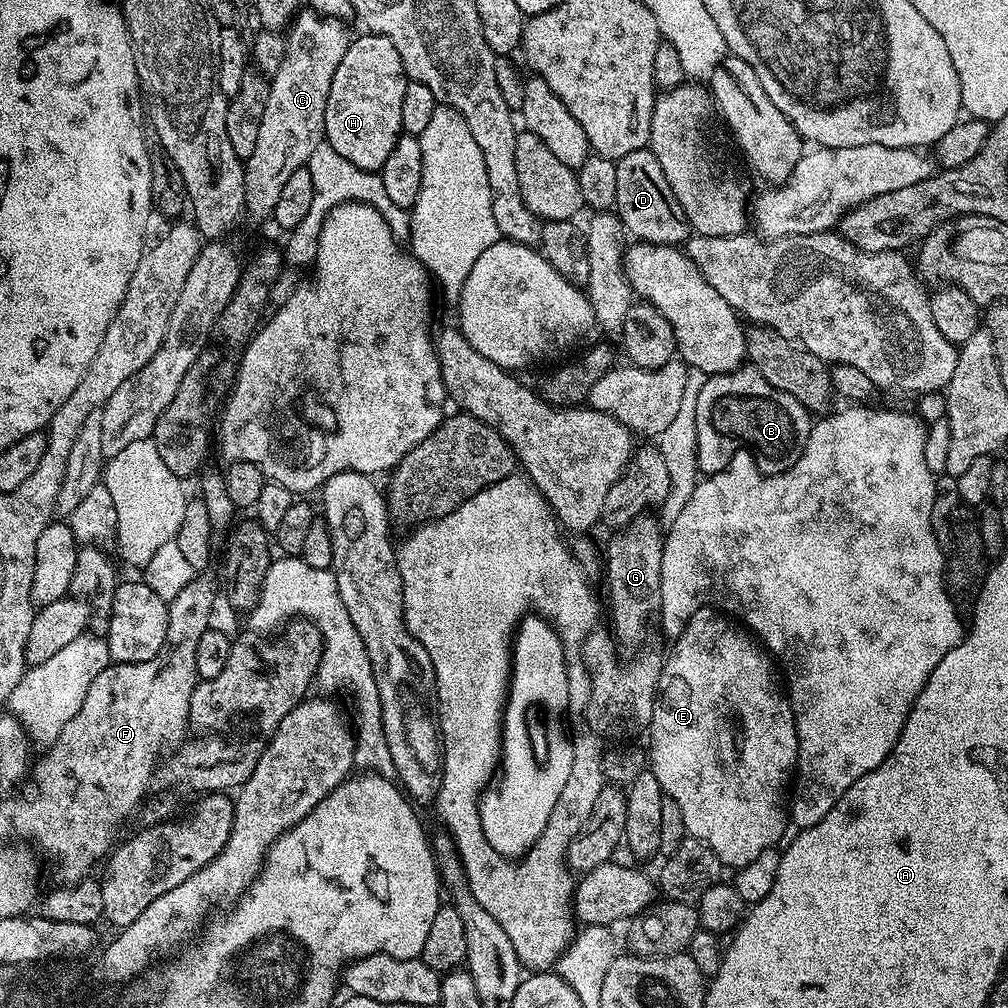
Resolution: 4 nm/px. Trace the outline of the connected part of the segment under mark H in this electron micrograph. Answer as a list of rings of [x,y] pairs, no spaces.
[[[363,35],[349,43],[342,62],[338,62],[338,70],[334,70],[334,82],[330,82],[330,94],[326,98],[324,139],[342,158],[354,162],[354,166],[367,172],[379,172],[386,158],[390,158],[394,142],[402,135],[402,98],[409,79],[404,75],[402,58],[388,36]]]

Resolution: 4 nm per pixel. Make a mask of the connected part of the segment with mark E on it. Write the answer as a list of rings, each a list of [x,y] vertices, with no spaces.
[[[714,608],[698,609],[686,622],[682,634],[675,637],[674,644],[676,644],[676,649],[673,650],[672,657],[669,660],[667,657],[660,669],[660,687],[656,694],[652,724],[646,733],[646,741],[648,740],[646,752],[650,757],[650,770],[658,778],[665,796],[678,802],[678,810],[682,810],[685,833],[691,839],[701,840],[703,844],[710,846],[710,850],[714,850],[714,854],[725,869],[735,870],[746,866],[746,862],[751,862],[753,858],[758,858],[762,850],[776,848],[782,838],[782,830],[790,823],[786,805],[790,800],[790,773],[795,769],[798,754],[796,719],[787,695],[782,691],[781,685],[780,688],[776,685],[778,672],[769,653],[743,627],[733,623],[727,615],[721,614]]]

